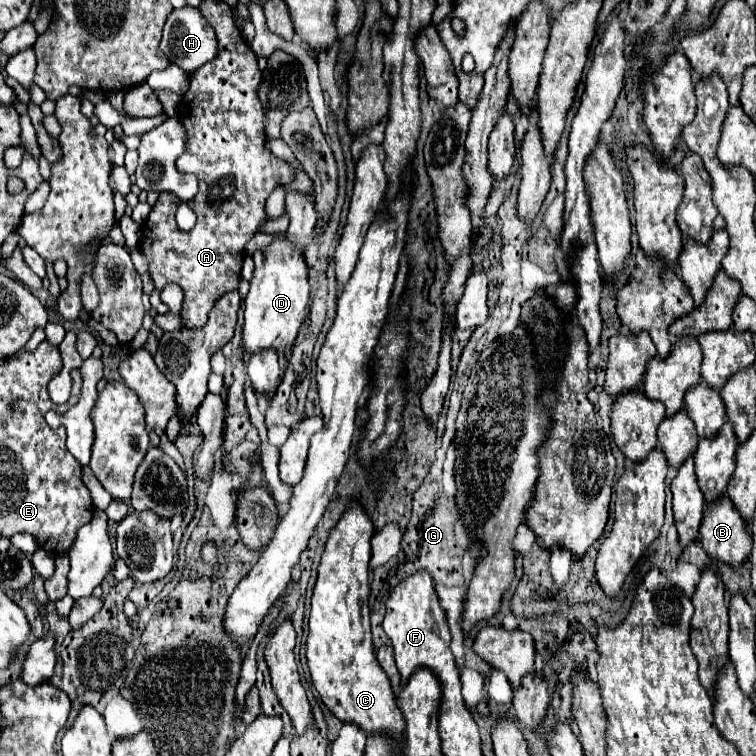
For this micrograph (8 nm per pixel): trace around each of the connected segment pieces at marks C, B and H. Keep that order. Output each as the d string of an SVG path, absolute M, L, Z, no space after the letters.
M352 504L330 530L312 596L306 658L314 688L336 718L354 722L368 732L388 732L392 738L400 738L404 718L396 706L390 680L376 660L370 634L368 596L372 534L372 520L368 520L356 504Z
M730 500L708 506L700 524L700 544L708 558L724 562L730 568L738 568L748 560L752 538Z
M184 6L184 8L174 8L164 24L164 32L162 32L162 40L160 40L160 50L168 56L168 60L176 66L180 66L184 72L194 72L198 70L202 64L206 64L208 60L212 60L218 52L216 48L216 34L210 28L210 24L206 24L204 16L200 16L198 8L192 6Z

